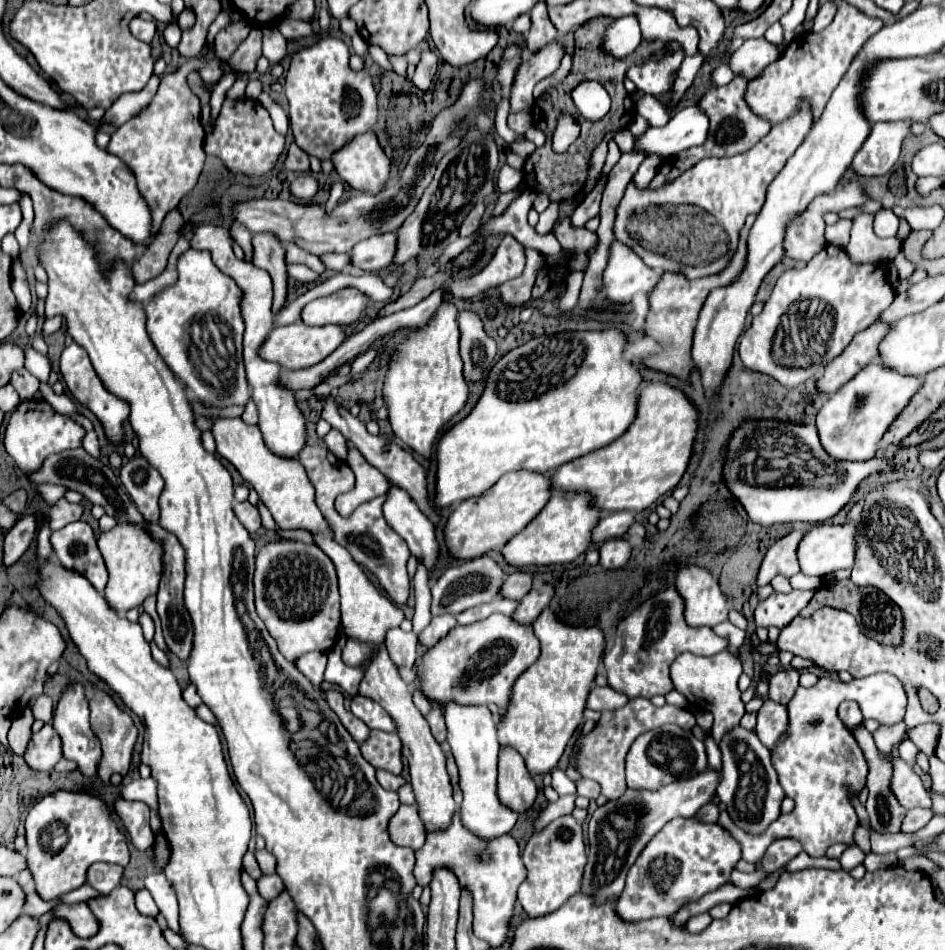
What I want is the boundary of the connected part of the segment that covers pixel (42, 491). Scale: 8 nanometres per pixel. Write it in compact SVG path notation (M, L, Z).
M37 484L35 486L35 490L37 490L37 494L41 496L41 500L45 502L45 504L49 504L49 506L53 506L55 502L59 502L59 500L63 500L65 498L65 492L69 490L67 486L59 486L59 484Z

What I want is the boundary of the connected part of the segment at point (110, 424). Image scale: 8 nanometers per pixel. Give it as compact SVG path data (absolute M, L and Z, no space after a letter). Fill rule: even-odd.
M75 342L69 344L61 354L61 376L67 382L69 392L73 394L73 398L77 402L81 402L83 406L87 406L101 420L101 424L105 426L107 436L113 442L121 442L121 438L123 438L123 420L127 420L129 406L121 398L115 398L111 392L105 390L105 386L99 382L99 376L95 374L93 366L91 366L91 360L87 358L87 352L81 346L77 346Z

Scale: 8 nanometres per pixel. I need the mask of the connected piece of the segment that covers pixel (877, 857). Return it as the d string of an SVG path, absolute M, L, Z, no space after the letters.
M869 852L863 866L869 870L869 872L875 872L875 870L881 870L881 868L891 868L897 864L897 856L895 854L875 854L875 852Z

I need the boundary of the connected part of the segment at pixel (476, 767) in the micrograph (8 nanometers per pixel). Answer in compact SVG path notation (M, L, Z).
M449 702L445 706L445 720L447 720L447 742L451 744L455 762L459 766L461 776L461 790L463 790L463 806L461 806L461 820L463 824L481 838L497 838L501 834L507 834L519 814L515 810L509 810L505 804L501 804L497 796L497 752L499 752L499 740L497 740L497 726L493 722L493 716L487 706L463 706L457 702Z

